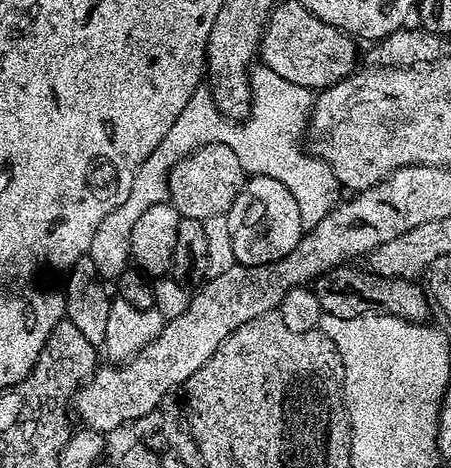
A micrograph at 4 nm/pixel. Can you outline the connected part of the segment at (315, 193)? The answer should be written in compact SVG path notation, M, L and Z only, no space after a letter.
M263 64L253 65L250 81L254 91L252 113L243 121L226 118L222 112L218 112L211 89L207 85L201 84L194 96L190 96L186 108L182 108L182 113L178 115L178 120L174 120L170 132L166 132L158 148L154 148L154 152L150 152L146 160L142 160L130 188L130 196L126 196L125 202L118 204L118 208L114 208L114 212L110 212L110 216L106 216L102 224L98 224L98 232L94 232L94 240L90 240L86 256L94 260L94 268L98 268L101 278L116 280L123 270L129 269L132 257L130 235L133 234L138 219L147 210L154 208L154 204L169 201L168 173L199 146L215 142L226 144L234 148L245 175L260 175L281 181L298 202L301 224L305 231L313 230L318 220L326 220L326 216L337 206L342 190L330 164L326 164L321 158L310 156L309 151L302 148L308 117L312 114L313 91L298 84L290 84L290 80L282 80L278 72L270 72L270 68Z

